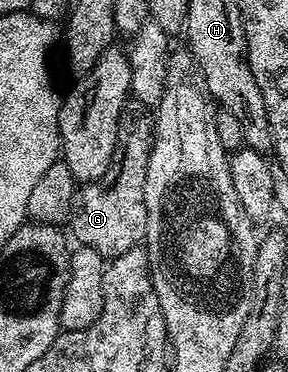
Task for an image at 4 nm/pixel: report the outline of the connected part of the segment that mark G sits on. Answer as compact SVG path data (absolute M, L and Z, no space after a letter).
M140 104L126 105L117 125L117 147L111 164L99 180L78 185L69 213L68 229L72 237L87 248L95 248L106 260L118 258L123 252L142 245L147 232L145 181L147 164L153 147L154 119Z

